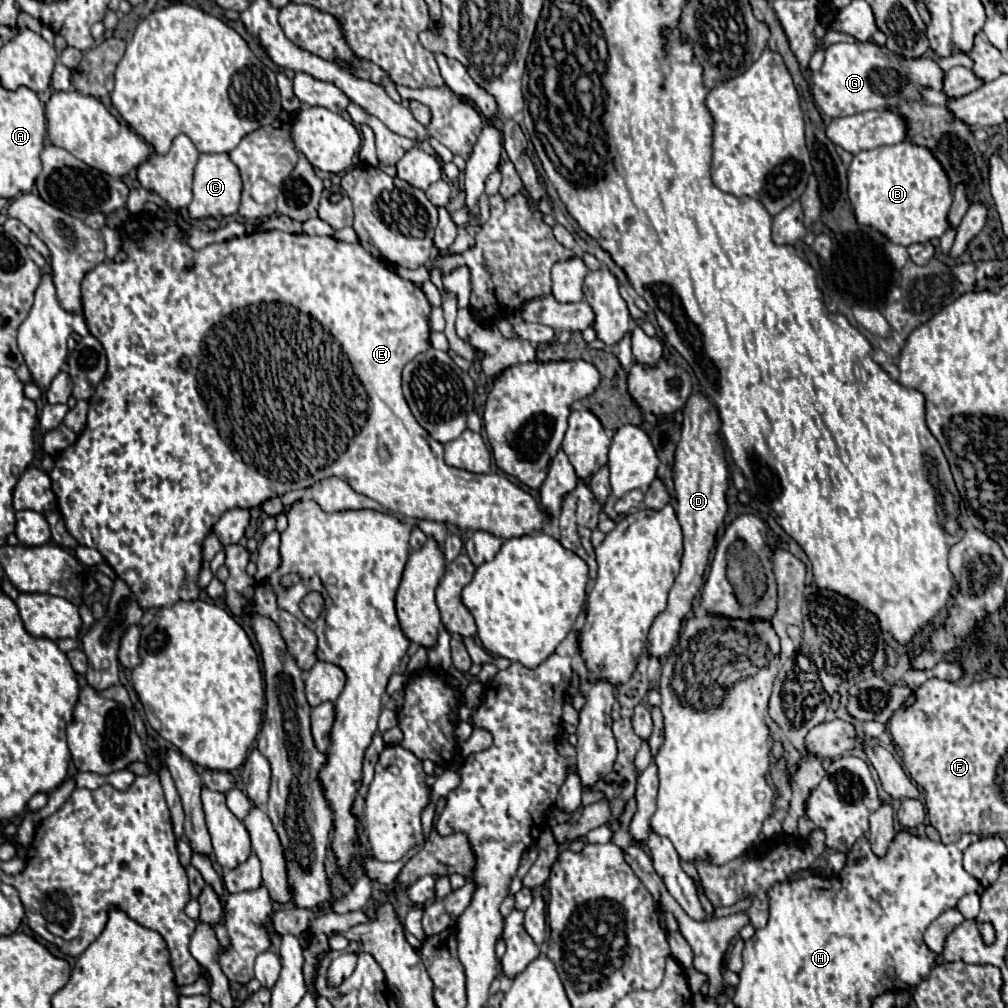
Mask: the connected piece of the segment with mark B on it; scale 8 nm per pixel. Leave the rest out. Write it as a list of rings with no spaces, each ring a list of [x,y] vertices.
[[[914,142],[858,152],[848,168],[848,198],[856,220],[876,228],[894,244],[930,242],[950,228],[948,210],[954,198],[950,180],[934,154]]]

